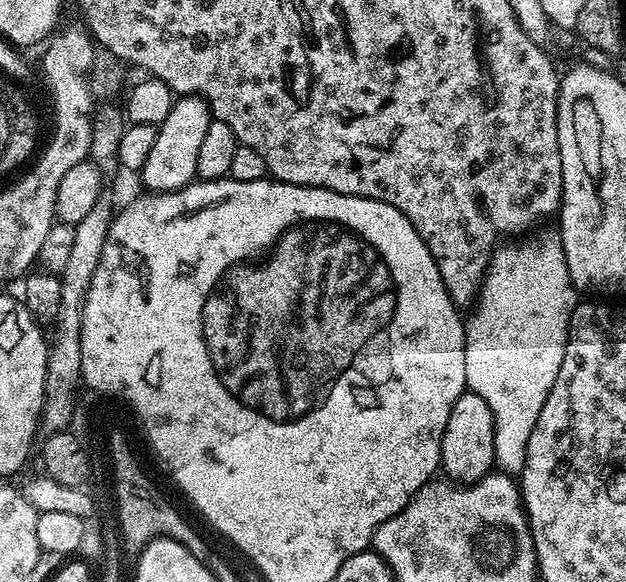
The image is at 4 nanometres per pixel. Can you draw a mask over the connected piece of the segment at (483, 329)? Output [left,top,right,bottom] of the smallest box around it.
[465,236,579,475]

